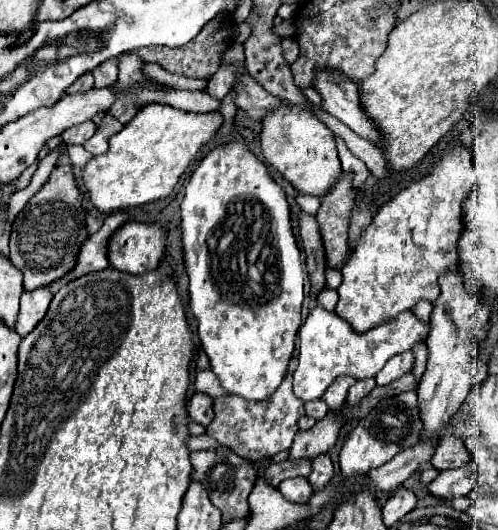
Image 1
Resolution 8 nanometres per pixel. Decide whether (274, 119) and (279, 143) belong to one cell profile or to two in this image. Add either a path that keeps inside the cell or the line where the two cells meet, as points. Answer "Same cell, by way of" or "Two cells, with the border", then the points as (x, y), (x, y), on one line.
Same cell, by way of (277, 131)

